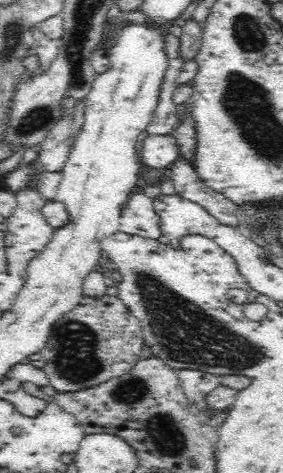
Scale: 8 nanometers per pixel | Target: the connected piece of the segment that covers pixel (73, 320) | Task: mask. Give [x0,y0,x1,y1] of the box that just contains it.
[39,291,144,393]

